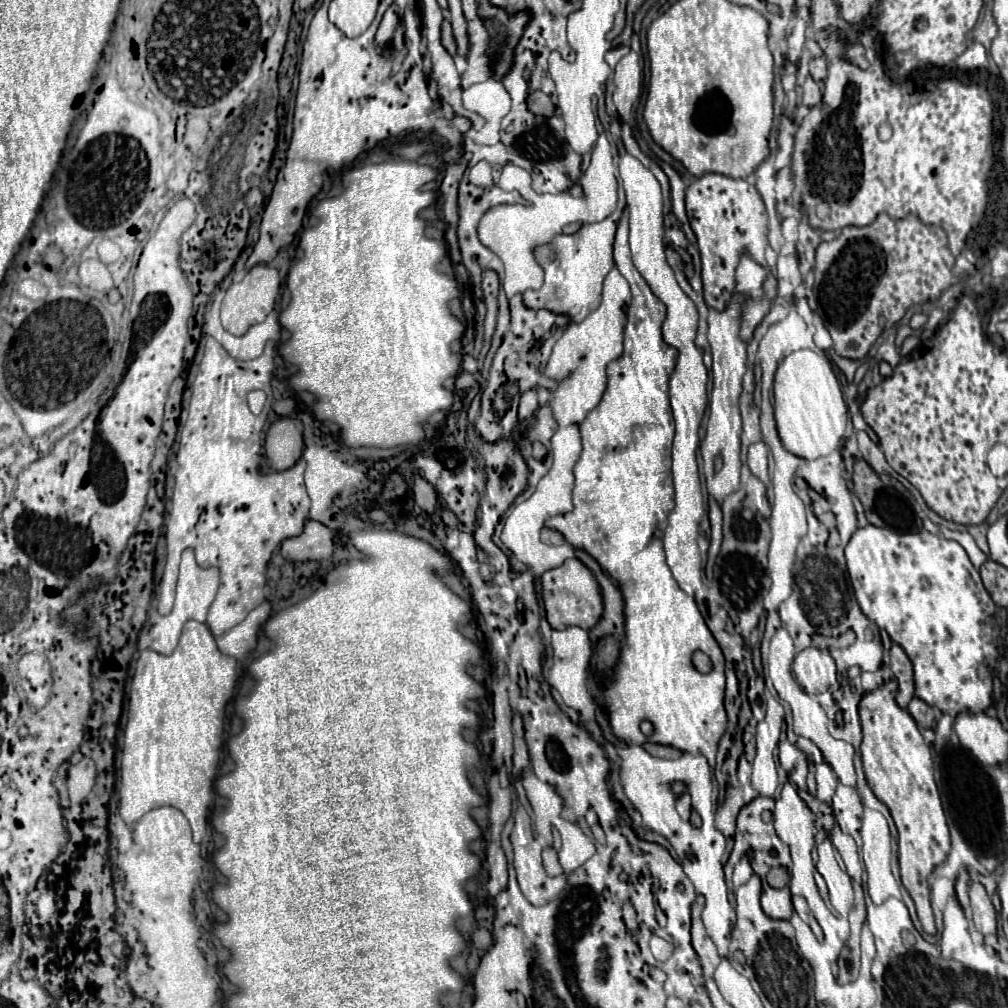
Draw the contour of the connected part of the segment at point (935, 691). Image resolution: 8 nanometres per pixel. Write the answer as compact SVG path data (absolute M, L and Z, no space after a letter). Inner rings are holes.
M872 524L858 528L846 546L848 576L856 588L856 600L866 618L886 630L890 640L902 646L912 660L916 696L932 708L938 708L942 714L982 712L992 704L992 674L1000 656L996 604L984 588L966 550L954 540L928 534L930 532L926 530L916 534L896 534L890 528L876 528Z

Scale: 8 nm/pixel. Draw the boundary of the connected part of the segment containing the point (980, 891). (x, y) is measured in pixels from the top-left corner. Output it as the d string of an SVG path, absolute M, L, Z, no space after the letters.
M972 882L970 888L970 906L972 906L972 916L974 916L974 926L982 936L996 934L998 920L996 920L996 910L992 906L990 896L986 894L984 886L978 882Z

